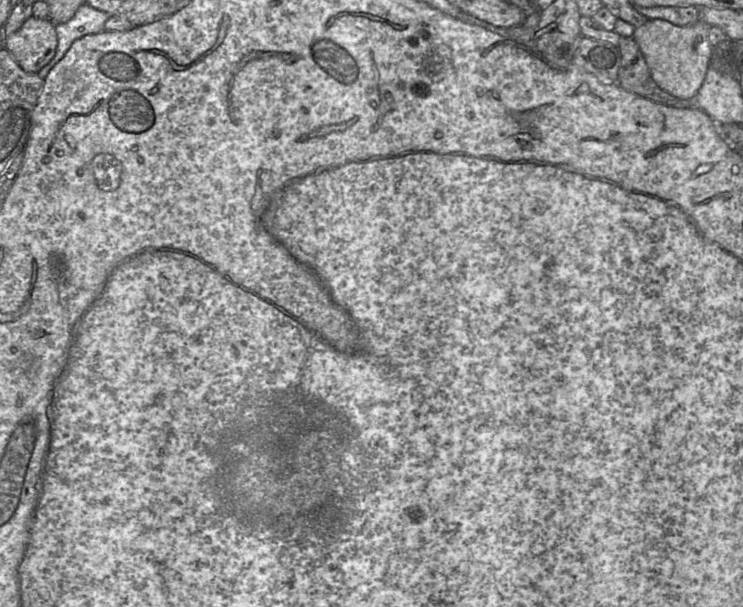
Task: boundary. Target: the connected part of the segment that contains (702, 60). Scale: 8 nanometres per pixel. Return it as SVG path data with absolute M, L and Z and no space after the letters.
M648 19L643 25L635 27L633 39L644 56L653 80L665 92L682 100L696 95L706 76L712 56L712 45L708 39L709 25L699 20L691 25L674 25L663 19Z

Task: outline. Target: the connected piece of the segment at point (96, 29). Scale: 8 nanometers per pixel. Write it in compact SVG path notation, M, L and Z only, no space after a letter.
M84 3L76 11L71 20L62 24L55 24L57 48L54 57L37 75L44 79L49 71L64 57L73 42L87 36L104 31L105 22L110 15Z

